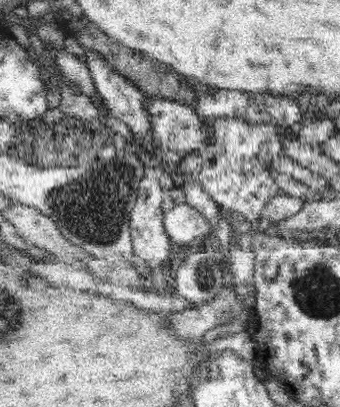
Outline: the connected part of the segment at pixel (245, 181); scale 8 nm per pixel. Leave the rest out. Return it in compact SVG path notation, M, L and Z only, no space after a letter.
M219 117L213 119L210 134L207 134L206 144L195 152L185 152L181 158L181 166L175 163L175 170L170 173L172 182L185 190L185 185L198 181L209 197L223 211L229 211L234 217L257 221L264 216L264 210L273 197L286 195L269 171L269 163L281 154L279 126L259 123L253 124L244 119Z

